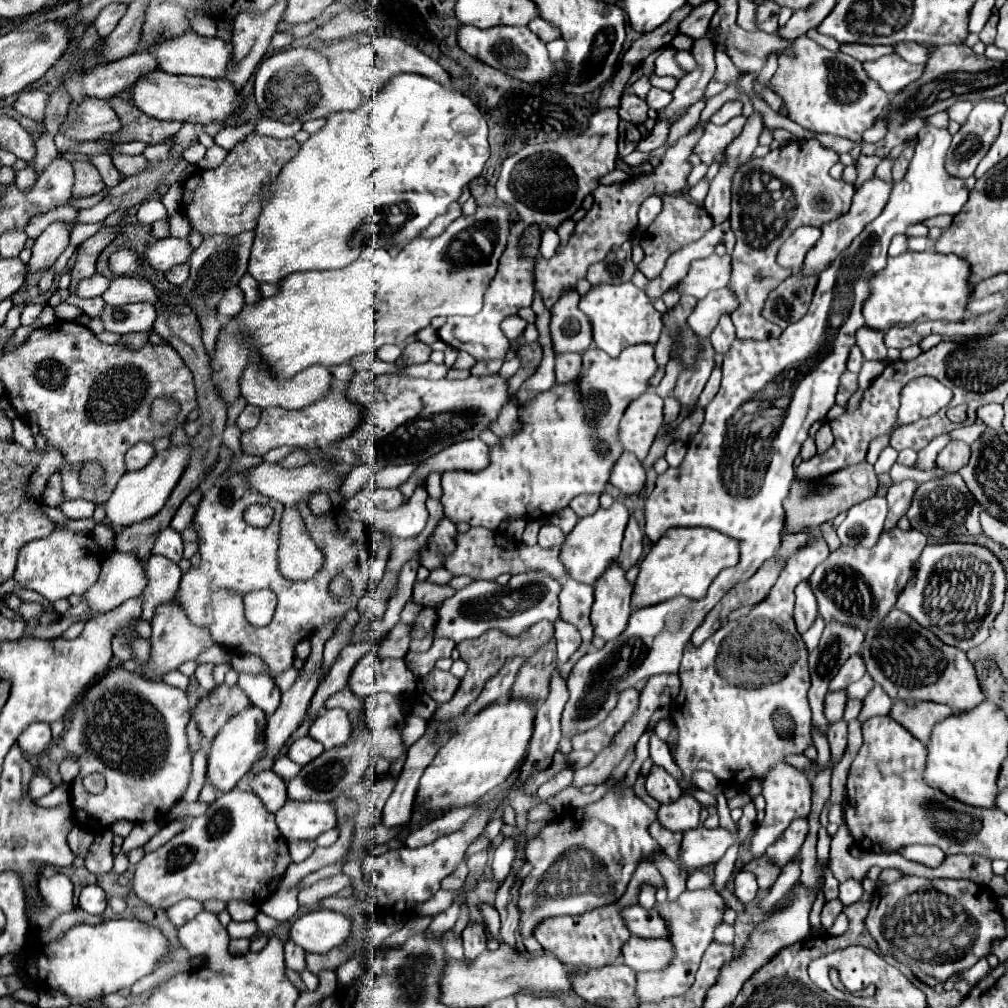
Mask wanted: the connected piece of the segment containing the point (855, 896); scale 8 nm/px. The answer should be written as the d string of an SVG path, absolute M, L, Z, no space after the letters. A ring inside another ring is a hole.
M851 878L851 880L847 880L847 882L843 882L839 886L839 900L843 900L845 906L857 902L861 896L863 896L863 886L855 878Z

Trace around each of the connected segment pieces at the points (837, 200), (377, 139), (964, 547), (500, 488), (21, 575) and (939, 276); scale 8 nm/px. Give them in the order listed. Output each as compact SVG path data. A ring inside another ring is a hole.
M817 138L813 140L795 140L773 148L763 158L751 158L741 164L737 174L731 180L731 230L737 238L735 250L731 254L731 282L729 288L739 300L731 320L737 328L739 338L775 338L781 334L781 328L761 316L763 304L761 294L775 290L791 272L779 270L777 252L787 236L793 234L799 226L823 226L825 222L839 218L851 206L855 194L853 184L835 180L829 170L839 160L835 150L821 146ZM757 274L765 280L757 282Z
M401 74L397 78L393 78L387 88L373 100L373 102L361 102L361 106L353 112L335 112L327 118L327 124L313 136L309 136L307 142L301 144L301 150L297 152L297 156L293 156L283 170L279 172L279 176L275 178L275 182L271 182L265 190L267 190L267 200L261 206L261 214L255 226L255 240L251 246L251 262L249 262L249 274L257 280L257 282L271 282L271 284L279 284L285 276L293 274L293 272L301 272L301 270L333 270L333 268L343 268L351 262L355 262L359 258L359 254L363 252L365 246L387 246L391 244L391 256L397 256L399 248L403 248L405 244L409 244L411 240L415 240L417 236L421 236L421 230L425 230L437 216L445 214L449 204L457 202L463 188L475 180L485 162L489 158L489 144L487 144L487 124L483 114L479 112L479 108L461 92L453 90L453 88L441 88L437 82L427 80L423 76L415 76L415 74Z
M945 542L945 544L933 544L925 546L923 554L919 556L915 564L915 580L907 584L903 594L899 594L897 608L907 612L913 620L923 624L923 628L935 632L945 644L961 648L967 652L969 648L975 648L983 644L989 638L989 626L991 620L999 614L1003 606L1003 594L1007 588L1007 576L1001 560L981 544L961 544L961 542ZM973 578L977 578L977 592L973 592ZM989 580L989 602L979 602L979 584ZM979 602L977 618L969 620L969 608L971 604Z
M635 344L625 348L619 358L611 358L599 348L589 348L583 354L583 366L577 380L567 384L555 382L547 392L535 394L533 400L518 408L521 428L511 436L503 436L499 444L489 446L487 468L479 472L455 470L441 476L441 504L445 506L445 516L453 522L467 522L469 526L497 530L505 520L547 518L553 512L563 510L579 494L603 494L609 484L609 474L625 450L619 440L621 412L625 414L627 406L647 392L649 380L655 372L657 362L653 344Z
M53 530L47 538L27 542L19 552L15 580L29 590L39 592L51 604L59 598L69 598L71 594L83 594L91 584L95 584L101 568L101 558L97 556L99 546L89 534L77 536L73 532Z
M905 252L889 258L887 268L871 280L871 298L863 306L865 326L887 332L891 326L919 324L927 320L963 322L965 306L973 292L969 286L971 266L955 254L939 252Z

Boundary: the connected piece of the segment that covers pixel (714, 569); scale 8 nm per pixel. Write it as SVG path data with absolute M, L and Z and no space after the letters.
M669 528L659 542L653 544L645 560L641 562L635 590L631 598L631 608L645 608L675 596L687 596L699 600L705 596L707 588L715 576L739 562L739 546L729 536L715 532L711 528Z

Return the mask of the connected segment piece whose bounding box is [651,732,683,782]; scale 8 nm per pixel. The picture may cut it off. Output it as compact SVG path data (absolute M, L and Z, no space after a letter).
M651 732L651 760L653 760L653 764L663 766L669 774L677 776L677 782L681 782L683 774L681 774L681 770L675 766L675 762L673 762L673 758L671 758L671 752L669 752L667 742L659 740L659 738L657 738L657 734L653 734L653 732Z

